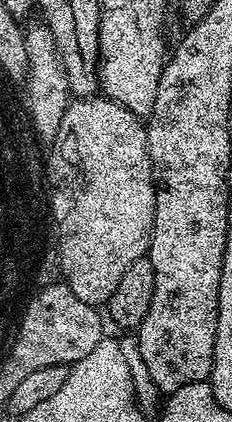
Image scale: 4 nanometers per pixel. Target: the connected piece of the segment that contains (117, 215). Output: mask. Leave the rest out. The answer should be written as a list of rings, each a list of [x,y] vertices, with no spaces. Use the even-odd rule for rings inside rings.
[[[102,95],[72,100],[61,119],[61,127],[57,127],[55,140],[51,142],[48,165],[61,215],[62,250],[58,255],[66,265],[67,277],[70,277],[77,299],[96,307],[106,306],[129,263],[148,256],[151,248],[155,177],[151,173],[147,126],[133,111]]]

